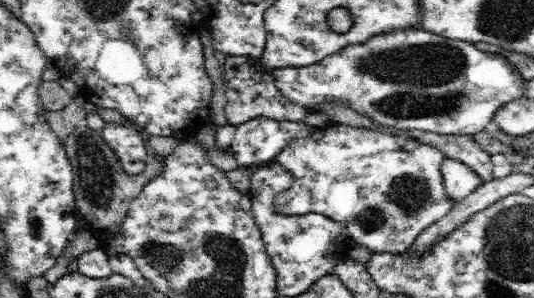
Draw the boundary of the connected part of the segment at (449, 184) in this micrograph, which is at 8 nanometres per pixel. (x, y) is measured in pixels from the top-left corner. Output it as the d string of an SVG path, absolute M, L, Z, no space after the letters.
M444 158L441 164L441 173L445 192L455 203L458 200L463 200L484 184L477 172L463 162L454 159Z

